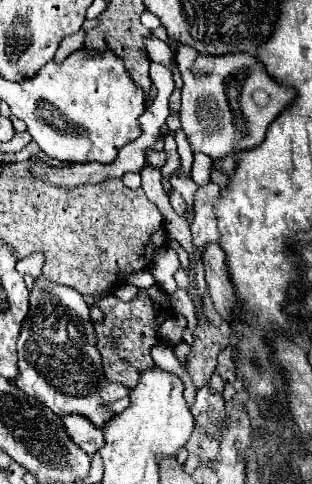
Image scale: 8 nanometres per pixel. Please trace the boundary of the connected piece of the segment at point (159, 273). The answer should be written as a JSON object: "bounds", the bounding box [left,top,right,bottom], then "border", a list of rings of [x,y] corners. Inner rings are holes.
{"bounds":[150,248,180,294],"border":[[[162,248],[158,254],[156,254],[156,260],[152,260],[150,264],[150,270],[152,274],[156,276],[156,282],[160,284],[160,288],[168,294],[172,294],[178,286],[174,282],[174,272],[180,268],[180,260],[178,260],[178,254],[172,250],[172,248]]]}

